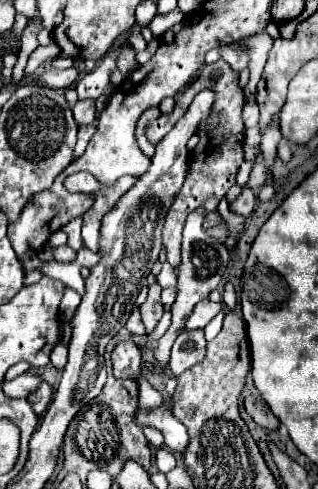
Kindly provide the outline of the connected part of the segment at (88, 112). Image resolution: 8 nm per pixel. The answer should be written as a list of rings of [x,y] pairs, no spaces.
[[[83,100],[83,102],[77,102],[75,108],[73,108],[73,114],[75,114],[75,122],[79,126],[85,126],[85,124],[91,124],[95,120],[95,100]]]

